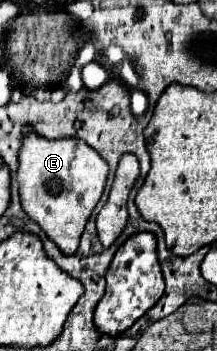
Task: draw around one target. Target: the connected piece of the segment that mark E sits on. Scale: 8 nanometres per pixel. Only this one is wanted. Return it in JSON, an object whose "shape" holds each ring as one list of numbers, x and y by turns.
{"shape":[[32,131,24,135,18,169,22,207,64,255,76,253,86,221,104,193,108,171,108,163,76,137,48,141]]}

